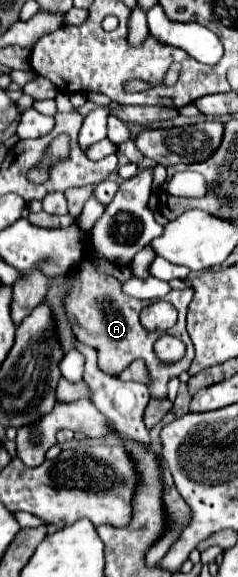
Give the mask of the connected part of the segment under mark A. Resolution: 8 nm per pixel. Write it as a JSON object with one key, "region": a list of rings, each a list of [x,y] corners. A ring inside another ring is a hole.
{"region":[[[88,250],[86,258],[82,260],[82,266],[78,266],[78,270],[72,272],[72,290],[70,290],[70,296],[66,298],[66,312],[68,312],[68,318],[70,318],[72,326],[74,326],[74,334],[82,344],[88,344],[88,346],[96,348],[98,368],[104,374],[116,376],[132,360],[144,358],[148,362],[148,370],[150,370],[150,378],[152,378],[152,384],[148,386],[150,396],[164,398],[168,394],[168,390],[166,390],[168,380],[172,376],[178,376],[182,370],[188,370],[188,366],[190,366],[190,362],[194,358],[194,348],[192,348],[190,336],[186,332],[186,310],[188,310],[188,304],[190,304],[190,300],[194,296],[194,290],[192,288],[172,290],[172,294],[170,294],[172,298],[170,296],[164,298],[168,302],[172,300],[170,304],[174,304],[174,308],[178,310],[178,322],[172,326],[170,334],[180,338],[186,344],[186,354],[178,362],[166,364],[154,352],[154,344],[164,332],[150,332],[140,324],[140,312],[142,312],[142,306],[148,306],[148,300],[136,300],[136,298],[130,298],[130,296],[122,294],[120,282],[116,278],[96,272],[96,268],[94,268],[96,258],[100,258],[100,254],[94,254],[94,252]]]}

